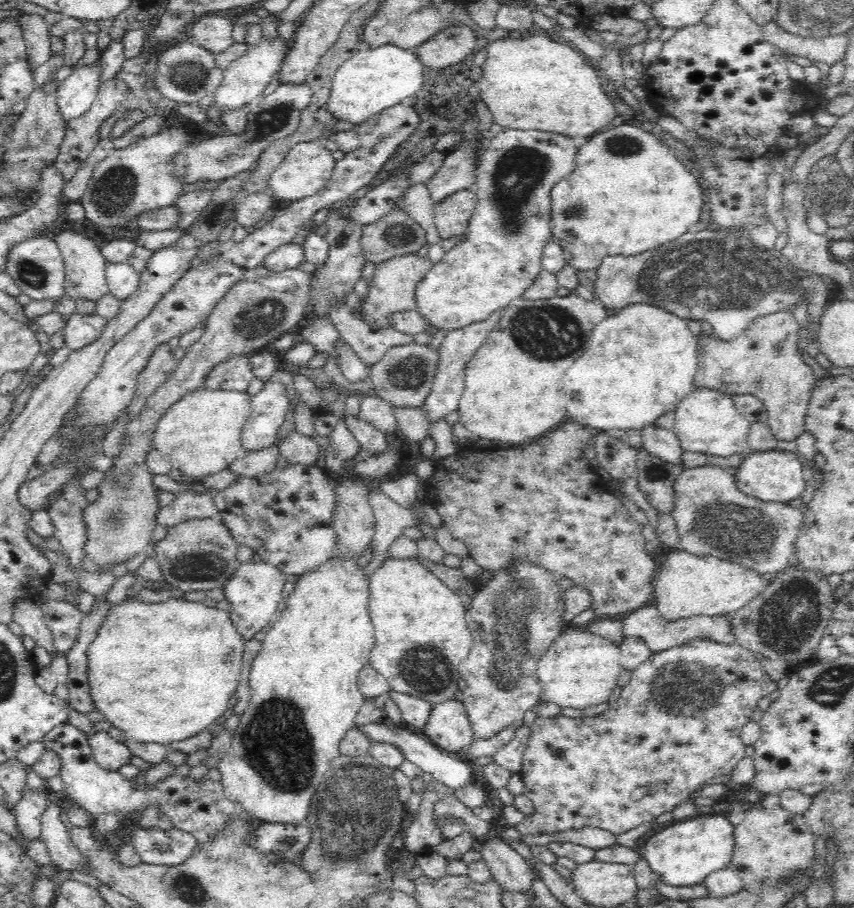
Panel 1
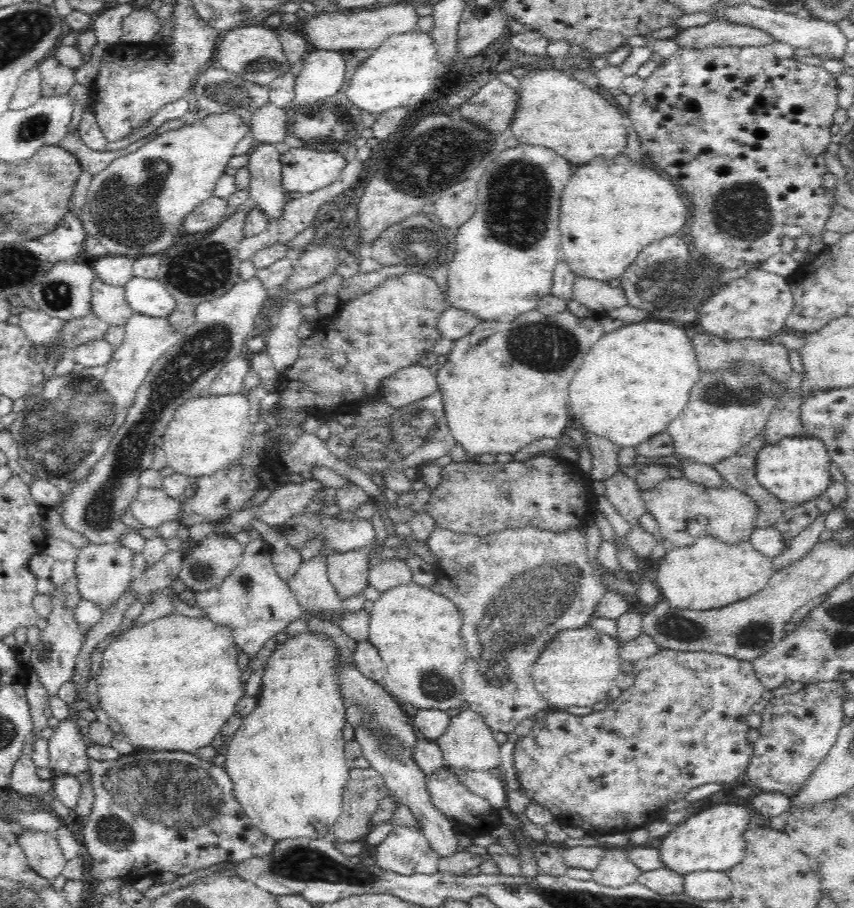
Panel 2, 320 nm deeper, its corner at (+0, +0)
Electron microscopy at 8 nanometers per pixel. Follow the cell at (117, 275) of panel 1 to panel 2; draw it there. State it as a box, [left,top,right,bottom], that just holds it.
[124,276,176,318]

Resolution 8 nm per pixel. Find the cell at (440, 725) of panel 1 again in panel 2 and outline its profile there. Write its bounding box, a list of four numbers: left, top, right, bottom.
[436,709,502,771]

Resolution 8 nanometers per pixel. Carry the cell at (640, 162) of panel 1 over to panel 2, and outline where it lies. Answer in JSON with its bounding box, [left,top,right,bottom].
[559,154,691,282]

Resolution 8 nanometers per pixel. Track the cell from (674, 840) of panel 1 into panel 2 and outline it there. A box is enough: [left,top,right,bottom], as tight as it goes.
[660,804,750,876]

